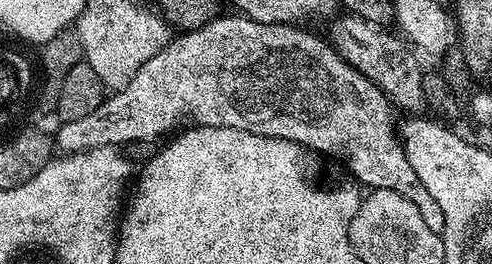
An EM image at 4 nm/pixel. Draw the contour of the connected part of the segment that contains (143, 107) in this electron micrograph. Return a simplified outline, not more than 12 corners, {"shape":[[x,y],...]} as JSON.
{"shape":[[217,16],[177,33],[64,154],[183,118],[344,157],[368,190],[446,216],[393,103],[299,25]]}

